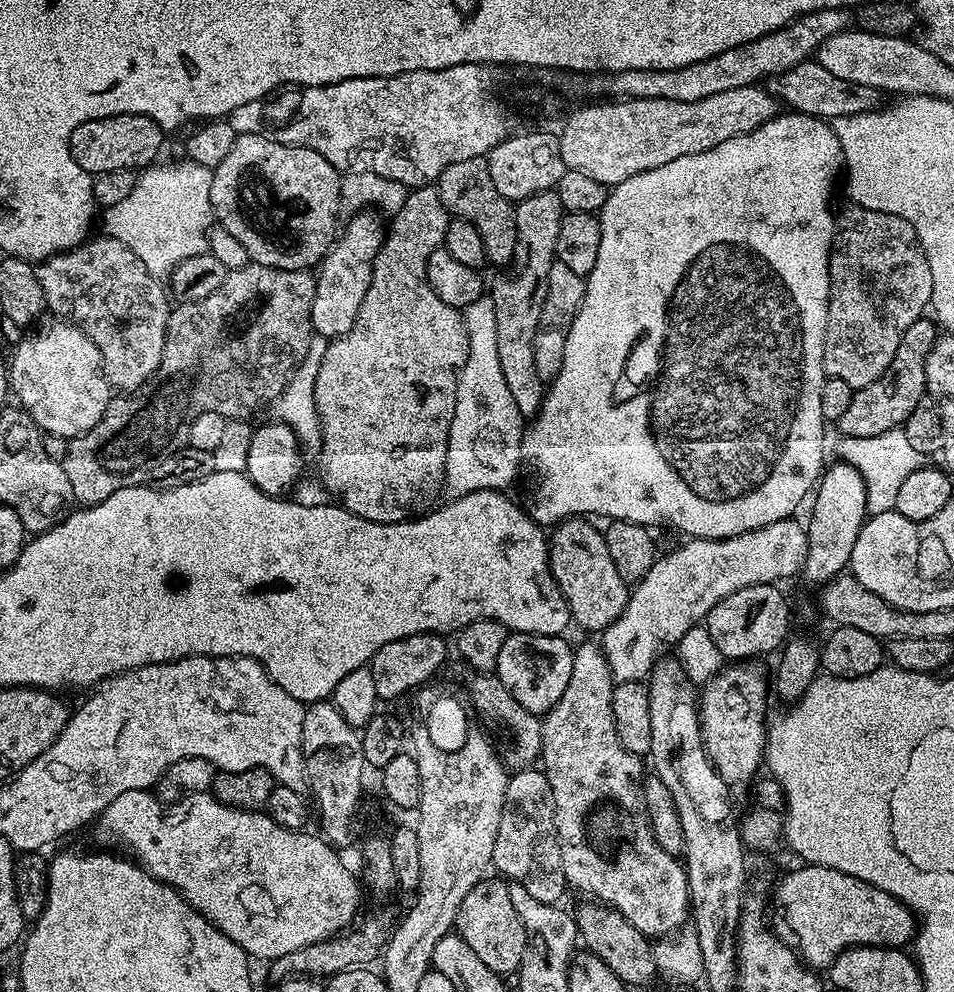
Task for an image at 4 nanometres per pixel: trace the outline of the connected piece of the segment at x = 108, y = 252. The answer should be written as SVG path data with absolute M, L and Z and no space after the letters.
M100 234L97 240L89 238L76 248L39 261L35 269L47 311L53 312L56 315L53 317L61 321L75 324L83 330L86 338L90 338L90 342L94 342L94 346L100 351L104 376L117 393L134 392L155 376L162 362L162 350L166 346L170 303L168 304L165 285L163 288L160 285L163 283L149 274L142 262L138 262L138 254L134 254L134 250L112 236Z

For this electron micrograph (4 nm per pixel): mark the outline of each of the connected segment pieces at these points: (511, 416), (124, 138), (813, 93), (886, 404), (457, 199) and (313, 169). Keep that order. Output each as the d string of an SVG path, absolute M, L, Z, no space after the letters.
M485 294L479 296L474 302L470 302L468 308L463 309L462 312L464 321L466 322L466 334L468 335L468 357L460 371L460 381L458 382L458 394L456 395L456 405L454 406L454 422L450 426L450 438L448 439L448 453L446 454L446 474L444 475L444 482L446 485L446 492L449 497L455 498L457 496L465 496L471 492L478 490L490 490L491 488L497 490L507 489L507 484L511 482L516 476L516 471L522 468L522 457L520 454L520 442L526 431L525 417L521 416L518 410L518 402L514 402L514 398L510 394L509 388L506 386L506 378L502 374L502 362L498 358L498 329L494 319L494 302L491 295Z
M122 114L107 116L90 122L82 122L78 130L70 134L70 154L78 168L99 174L110 170L127 168L143 170L157 159L160 147L164 144L165 129L158 126L156 120L142 114Z
M815 58L804 60L798 66L777 76L769 76L766 89L770 95L775 96L777 101L786 105L791 111L818 116L821 120L829 122L839 116L853 116L873 111L879 105L876 103L882 99L879 88L858 86L854 82L842 82L842 78L830 74L830 70L826 70L826 66L822 66Z
M921 318L902 334L894 362L886 366L882 375L870 382L870 386L855 389L850 398L850 407L842 413L838 428L844 436L874 438L874 434L886 434L891 428L899 428L908 421L910 414L926 396L926 358L938 338L938 328L931 319Z
M485 157L466 158L464 162L454 162L446 166L438 181L438 191L448 213L461 220L469 220L478 230L478 234L482 234L489 265L507 266L512 263L516 245L514 204L498 194L498 189L490 178L490 166Z
M264 134L237 135L230 154L226 154L226 159L212 173L212 185L210 186L212 214L215 223L221 224L226 230L230 230L230 234L234 234L234 238L238 238L238 242L242 242L242 246L246 246L246 254L251 263L270 266L271 268L281 268L282 270L312 270L324 259L324 255L332 247L334 237L337 235L336 215L342 212L340 178L341 173L338 169L330 162L326 162L326 158L322 158L322 154L318 154L314 150L299 148L298 146L286 146L282 142L275 140L275 138L268 137L267 140Z

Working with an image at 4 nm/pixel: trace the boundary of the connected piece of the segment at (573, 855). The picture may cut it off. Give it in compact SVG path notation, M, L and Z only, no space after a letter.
M584 644L581 648L575 649L572 657L572 673L570 682L558 698L558 702L553 708L548 709L542 720L542 746L540 747L540 760L542 761L542 771L547 776L550 786L552 787L552 805L554 806L554 822L558 830L558 842L562 850L562 866L564 867L564 879L569 885L572 884L580 892L585 892L585 897L593 901L607 904L615 912L621 912L631 924L641 932L642 935L655 938L655 936L664 936L667 932L672 932L679 926L683 920L687 921L690 916L690 901L688 899L688 874L685 865L677 857L660 849L658 842L655 840L655 834L652 832L652 821L646 807L645 797L642 795L641 785L636 785L636 779L640 776L641 757L630 754L618 742L618 734L614 726L614 714L612 713L612 689L614 681L612 671L608 665L608 659L605 658L603 651L592 644Z

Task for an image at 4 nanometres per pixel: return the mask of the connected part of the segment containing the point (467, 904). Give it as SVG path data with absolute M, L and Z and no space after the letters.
M500 878L488 879L480 879L474 890L462 898L454 928L466 946L470 946L470 950L490 966L490 970L501 974L515 973L528 952L528 935L522 926L522 918L518 918L518 910L514 910L514 902L510 902L508 884Z

